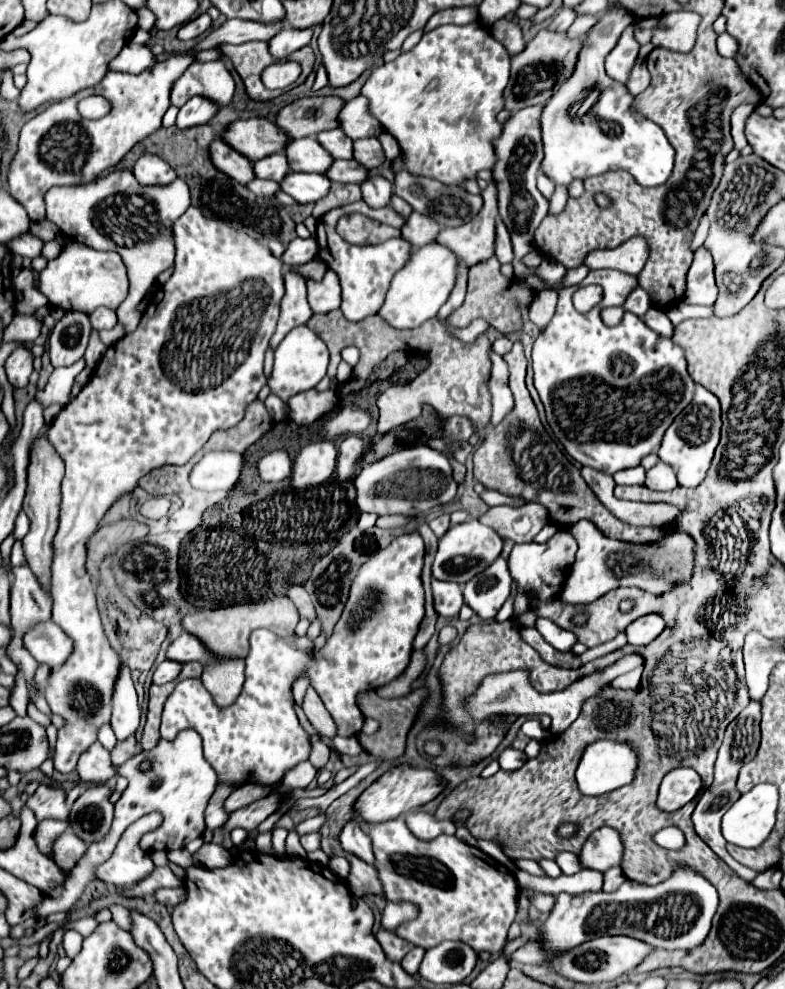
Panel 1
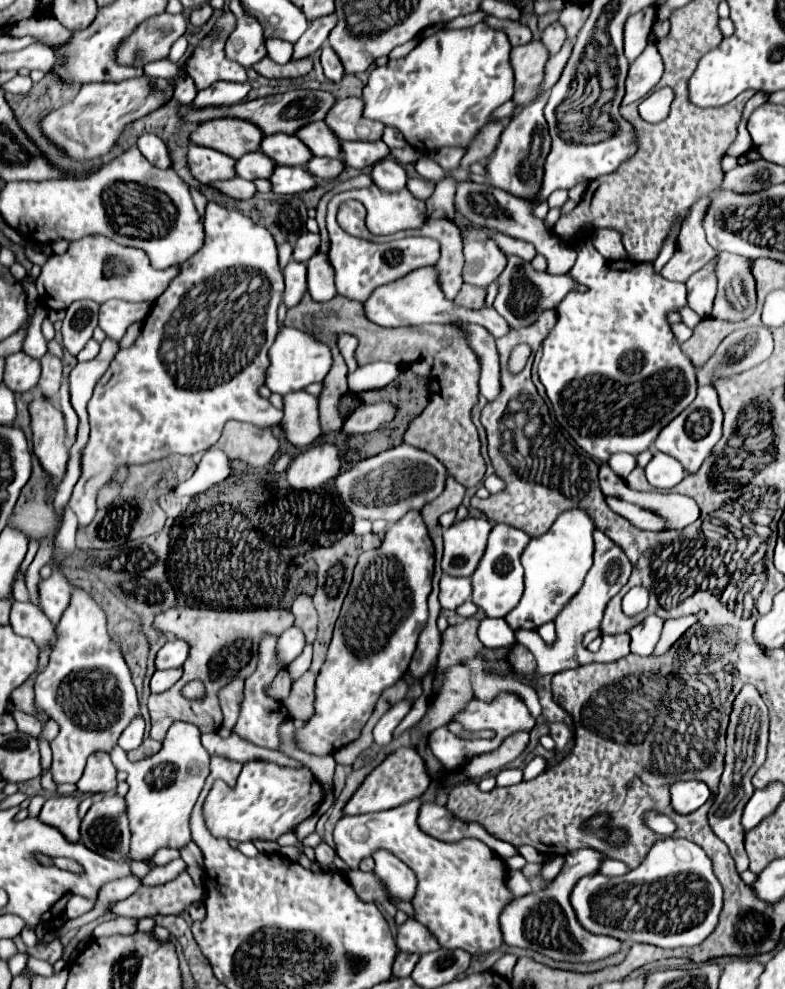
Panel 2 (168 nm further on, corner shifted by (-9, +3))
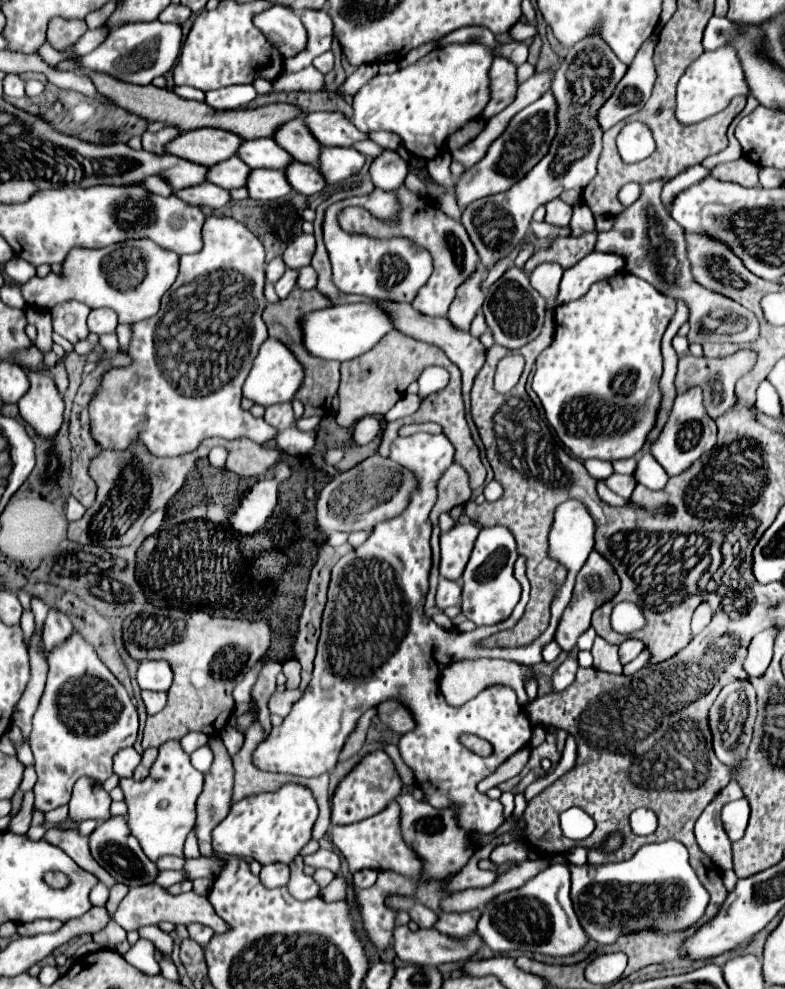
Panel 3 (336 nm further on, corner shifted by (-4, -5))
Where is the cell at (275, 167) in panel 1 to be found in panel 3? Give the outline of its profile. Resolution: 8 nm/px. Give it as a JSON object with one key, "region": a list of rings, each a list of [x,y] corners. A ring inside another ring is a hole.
{"region":[[[231,156],[229,160],[223,160],[221,164],[215,164],[207,170],[207,182],[217,184],[225,190],[231,188],[243,188],[249,176],[249,166],[241,162],[237,156]]]}

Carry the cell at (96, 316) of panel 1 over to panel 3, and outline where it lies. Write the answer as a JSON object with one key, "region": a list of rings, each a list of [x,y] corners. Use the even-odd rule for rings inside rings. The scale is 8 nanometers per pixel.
{"region":[[[97,308],[91,310],[89,318],[87,318],[87,326],[91,332],[95,334],[107,334],[107,332],[115,332],[117,328],[117,314],[111,308]]]}

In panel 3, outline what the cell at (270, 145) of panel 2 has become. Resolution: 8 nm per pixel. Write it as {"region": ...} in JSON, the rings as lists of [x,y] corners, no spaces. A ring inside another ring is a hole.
{"region":[[[271,138],[241,140],[237,156],[249,168],[275,168],[275,170],[283,170],[291,162],[291,156],[283,148],[279,148]]]}

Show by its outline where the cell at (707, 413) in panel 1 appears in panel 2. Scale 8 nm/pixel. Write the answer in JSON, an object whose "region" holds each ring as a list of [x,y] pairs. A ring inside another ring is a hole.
{"region":[[[702,386],[698,388],[696,400],[660,432],[654,446],[660,452],[670,454],[676,460],[680,460],[684,470],[688,474],[694,474],[704,464],[704,460],[710,456],[712,448],[718,444],[720,438],[722,438],[722,408],[718,404],[718,394],[712,386]]]}

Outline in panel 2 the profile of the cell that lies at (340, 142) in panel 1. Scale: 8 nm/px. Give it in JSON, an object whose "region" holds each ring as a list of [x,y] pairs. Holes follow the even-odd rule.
{"region":[[[314,122],[298,130],[298,138],[312,150],[314,156],[326,156],[326,158],[338,158],[340,154],[340,140],[326,128],[324,122]]]}

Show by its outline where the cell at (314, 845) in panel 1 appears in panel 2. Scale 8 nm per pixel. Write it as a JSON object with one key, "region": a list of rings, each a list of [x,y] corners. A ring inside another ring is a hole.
{"region":[[[320,842],[316,848],[316,862],[320,866],[332,866],[332,860],[334,860],[334,848],[330,848],[326,842]]]}

